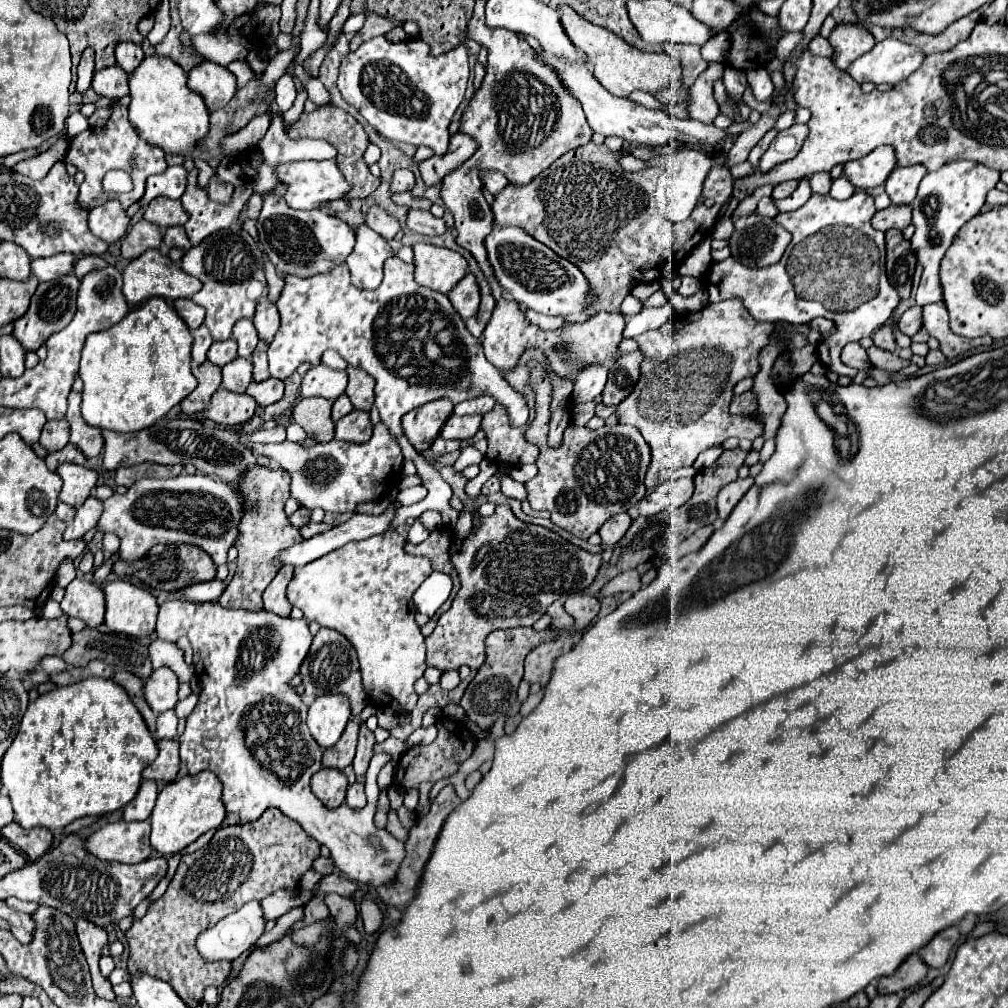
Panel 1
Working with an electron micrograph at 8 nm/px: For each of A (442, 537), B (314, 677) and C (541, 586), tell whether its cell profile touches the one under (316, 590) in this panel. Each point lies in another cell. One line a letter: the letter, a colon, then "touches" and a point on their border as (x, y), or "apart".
A: touches (418, 555)
B: touches (356, 656)
C: touches (425, 652)

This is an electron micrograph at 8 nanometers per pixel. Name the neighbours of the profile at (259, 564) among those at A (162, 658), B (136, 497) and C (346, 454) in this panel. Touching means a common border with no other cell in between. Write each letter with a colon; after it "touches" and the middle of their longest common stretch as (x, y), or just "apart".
A: apart
B: touches (244, 513)
C: touches (289, 477)

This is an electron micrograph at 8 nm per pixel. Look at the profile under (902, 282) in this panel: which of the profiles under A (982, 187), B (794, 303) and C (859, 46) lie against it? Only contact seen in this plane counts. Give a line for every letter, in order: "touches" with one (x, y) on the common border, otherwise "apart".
A: touches (912, 251)
B: touches (886, 271)
C: apart

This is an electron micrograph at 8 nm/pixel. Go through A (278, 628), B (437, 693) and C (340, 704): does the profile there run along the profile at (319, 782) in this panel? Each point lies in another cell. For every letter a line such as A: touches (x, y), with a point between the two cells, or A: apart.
A: touches (317, 796)
B: apart
C: apart

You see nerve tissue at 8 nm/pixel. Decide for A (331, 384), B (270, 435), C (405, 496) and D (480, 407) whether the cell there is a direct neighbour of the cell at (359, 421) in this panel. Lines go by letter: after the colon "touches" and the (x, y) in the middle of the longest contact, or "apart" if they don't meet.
A: apart
B: apart
C: apart
D: apart

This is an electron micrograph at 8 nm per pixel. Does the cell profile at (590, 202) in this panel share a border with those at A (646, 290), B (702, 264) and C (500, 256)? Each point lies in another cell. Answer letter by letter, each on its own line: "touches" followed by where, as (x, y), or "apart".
A: touches (646, 282)
B: touches (700, 242)
C: touches (556, 254)

